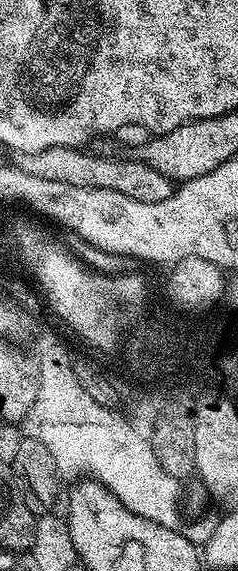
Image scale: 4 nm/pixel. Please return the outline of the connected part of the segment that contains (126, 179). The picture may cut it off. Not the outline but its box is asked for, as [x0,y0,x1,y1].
[16,149,175,203]

